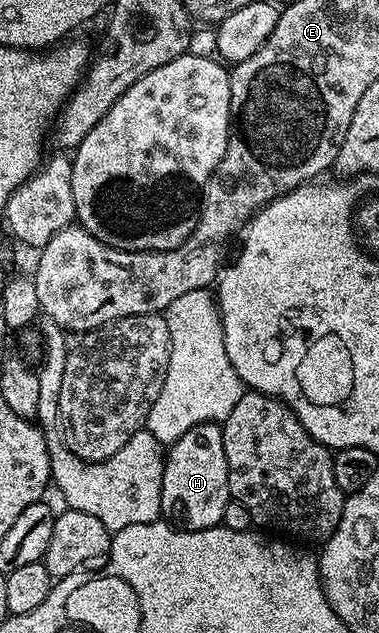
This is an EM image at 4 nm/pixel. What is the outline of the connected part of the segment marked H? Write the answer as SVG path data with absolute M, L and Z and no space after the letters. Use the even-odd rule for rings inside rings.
M220 423L195 426L191 430L187 430L187 434L183 434L183 438L168 445L163 470L161 511L176 527L185 528L189 532L218 527L223 518L223 510L227 510L230 499L227 454L223 454L223 434Z

